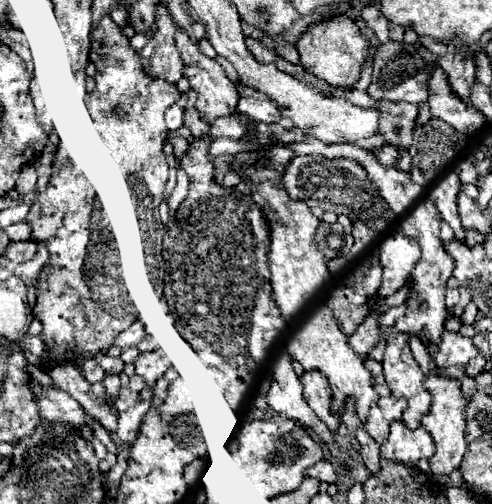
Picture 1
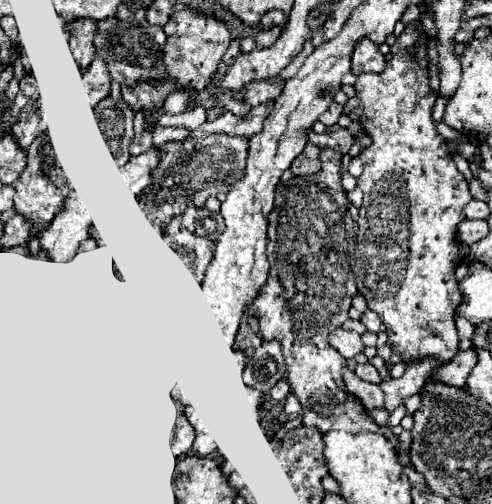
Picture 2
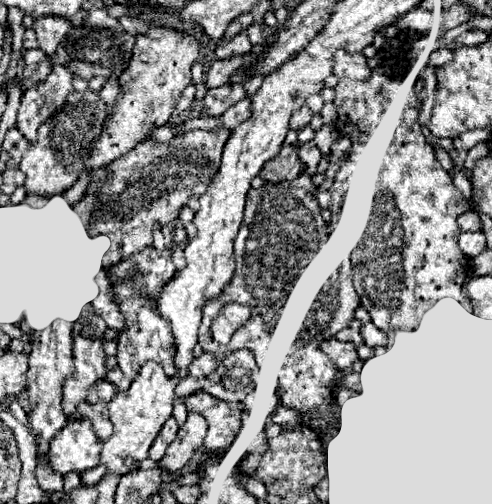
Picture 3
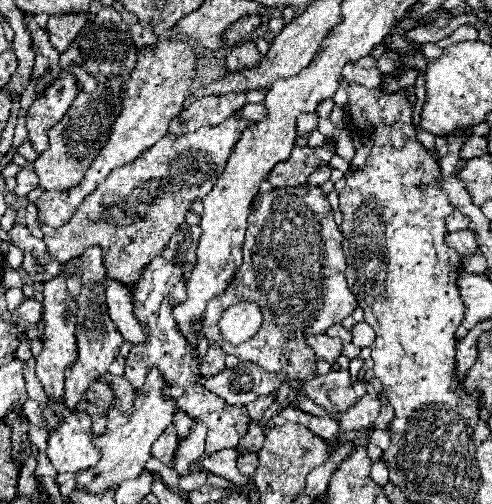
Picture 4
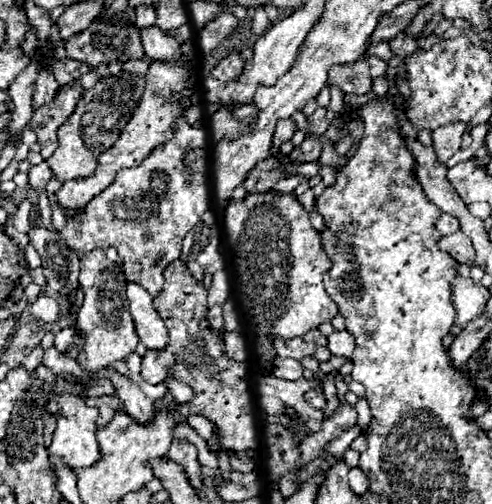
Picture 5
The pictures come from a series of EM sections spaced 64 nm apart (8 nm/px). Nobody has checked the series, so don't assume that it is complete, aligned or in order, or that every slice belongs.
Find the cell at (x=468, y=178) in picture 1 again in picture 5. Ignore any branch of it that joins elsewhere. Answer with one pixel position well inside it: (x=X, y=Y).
(x=39, y=175)

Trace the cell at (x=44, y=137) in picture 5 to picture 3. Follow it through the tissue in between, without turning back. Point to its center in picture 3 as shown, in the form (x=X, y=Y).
(x=38, y=102)

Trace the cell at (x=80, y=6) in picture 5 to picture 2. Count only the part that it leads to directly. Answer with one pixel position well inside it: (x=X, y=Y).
(x=81, y=32)

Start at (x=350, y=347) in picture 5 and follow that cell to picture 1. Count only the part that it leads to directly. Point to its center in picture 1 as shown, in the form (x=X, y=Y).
(x=130, y=337)

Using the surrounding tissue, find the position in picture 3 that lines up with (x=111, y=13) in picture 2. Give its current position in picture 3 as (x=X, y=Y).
(x=81, y=17)

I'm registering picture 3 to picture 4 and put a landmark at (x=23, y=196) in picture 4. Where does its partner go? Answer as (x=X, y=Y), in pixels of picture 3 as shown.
(x=10, y=192)

